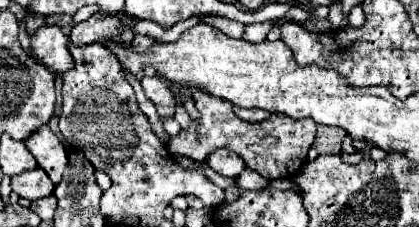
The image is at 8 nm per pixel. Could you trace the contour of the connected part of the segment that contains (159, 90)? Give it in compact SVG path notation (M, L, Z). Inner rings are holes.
M144 76L140 80L140 84L142 84L142 90L144 90L146 98L156 106L158 114L162 118L172 118L174 106L176 106L176 98L170 92L168 84L158 76Z

